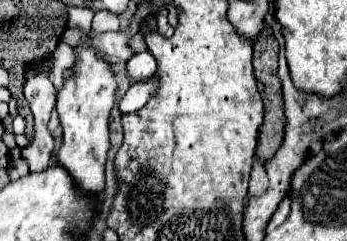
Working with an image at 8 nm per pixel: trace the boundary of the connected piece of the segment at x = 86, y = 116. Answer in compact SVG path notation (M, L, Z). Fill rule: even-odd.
M92 43L78 45L76 63L72 65L70 77L64 77L62 89L56 93L56 111L64 129L64 141L58 153L58 161L66 165L80 189L100 193L104 189L104 163L110 147L108 141L108 117L116 105L116 75L112 65L98 53Z

